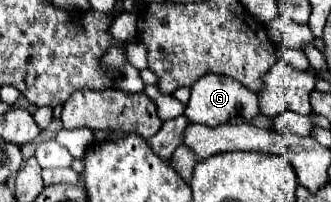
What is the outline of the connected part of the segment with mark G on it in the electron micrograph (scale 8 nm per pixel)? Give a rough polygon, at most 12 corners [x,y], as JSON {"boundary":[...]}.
{"boundary":[[221,74],[191,86],[185,116],[219,126],[259,114],[255,92]]}

